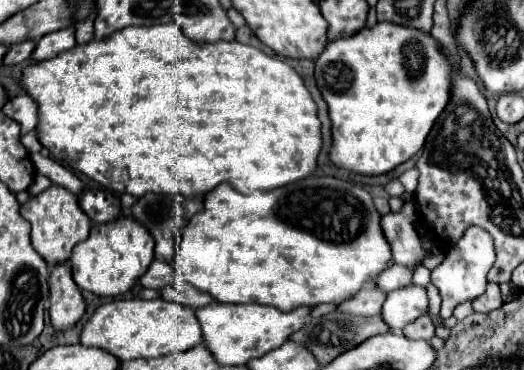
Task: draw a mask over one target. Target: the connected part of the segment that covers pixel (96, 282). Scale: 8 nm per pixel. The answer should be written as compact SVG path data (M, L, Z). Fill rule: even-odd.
M132 217L120 219L120 223L94 225L90 237L78 243L70 257L72 277L76 285L100 297L118 297L130 291L138 279L148 271L154 261L154 239L148 235L146 227L136 223Z

